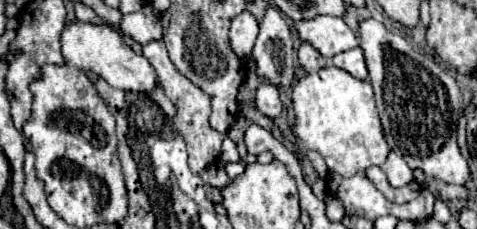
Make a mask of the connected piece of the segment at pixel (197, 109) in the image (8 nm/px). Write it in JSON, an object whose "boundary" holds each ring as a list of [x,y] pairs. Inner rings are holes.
{"boundary":[[[154,40],[142,46],[142,54],[152,62],[156,74],[158,74],[158,82],[164,88],[166,96],[176,104],[178,114],[172,120],[172,126],[178,130],[178,134],[184,138],[186,146],[188,146],[188,164],[190,170],[200,174],[208,164],[214,164],[220,158],[220,146],[222,140],[226,138],[226,134],[216,132],[210,124],[208,124],[208,116],[210,116],[210,98],[206,92],[202,92],[196,84],[192,84],[186,76],[182,76],[176,66],[172,64],[168,52],[166,52],[166,44],[162,40]]]}

